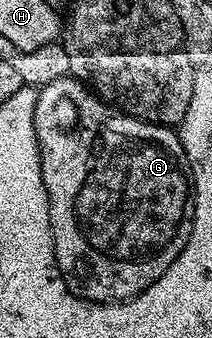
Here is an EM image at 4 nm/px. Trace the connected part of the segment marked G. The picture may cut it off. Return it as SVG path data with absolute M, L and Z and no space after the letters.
M70 76L61 80L53 80L51 86L42 87L37 100L35 131L39 141L45 192L49 196L49 216L51 217L55 260L58 262L60 270L72 283L80 282L80 286L77 286L78 293L91 302L125 302L128 298L135 298L171 267L173 260L177 260L177 256L185 248L185 244L193 232L193 220L195 219L193 179L189 173L183 141L170 126L159 126L156 122L142 122L139 118L124 114L122 110L109 108L98 94L84 86L78 78Z

